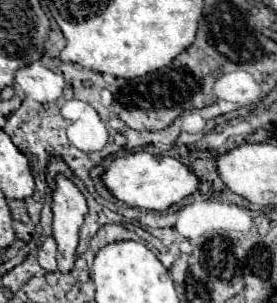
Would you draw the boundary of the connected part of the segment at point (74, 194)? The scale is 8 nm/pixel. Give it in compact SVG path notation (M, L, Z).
M58 175L56 191L52 197L52 213L54 213L54 239L58 243L58 271L70 273L76 261L76 245L78 245L78 229L88 213L88 205L80 189Z

